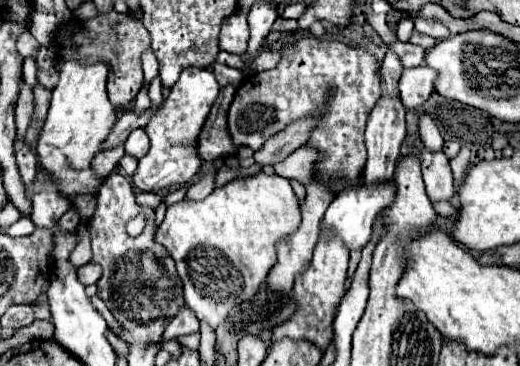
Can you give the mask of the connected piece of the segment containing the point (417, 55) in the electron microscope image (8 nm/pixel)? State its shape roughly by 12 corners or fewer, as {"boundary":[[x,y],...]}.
{"boundary":[[396,40],[392,50],[404,68],[426,64],[426,50]]}

